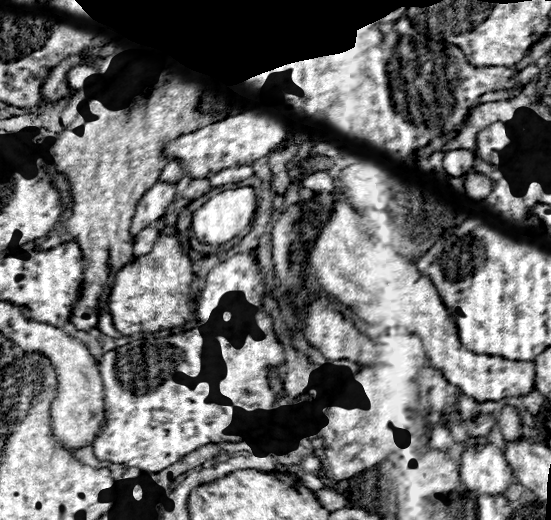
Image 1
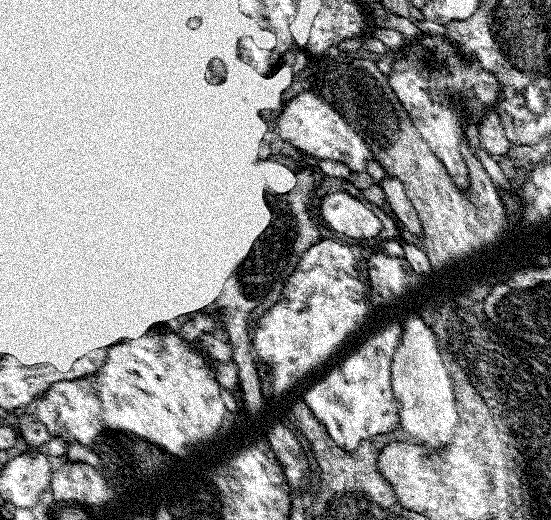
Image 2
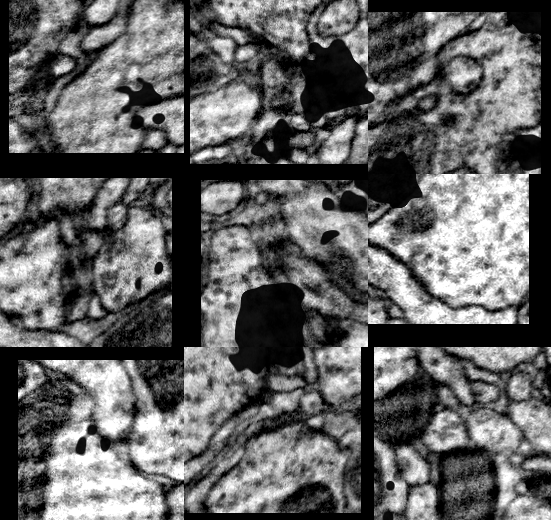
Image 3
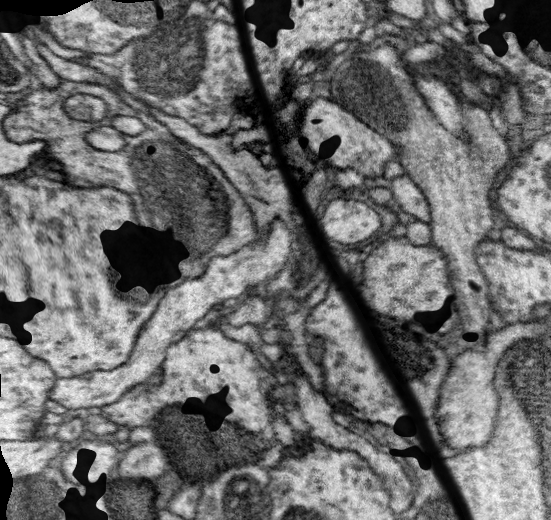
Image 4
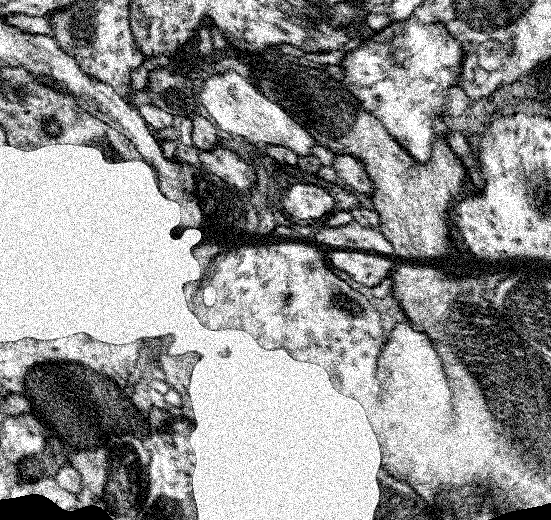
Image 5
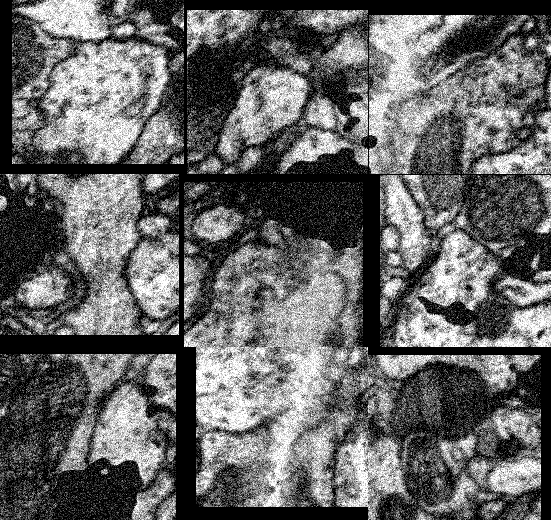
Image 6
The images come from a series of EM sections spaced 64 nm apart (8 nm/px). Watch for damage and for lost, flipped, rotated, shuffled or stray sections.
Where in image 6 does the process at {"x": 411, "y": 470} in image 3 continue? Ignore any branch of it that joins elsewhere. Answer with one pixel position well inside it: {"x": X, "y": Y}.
{"x": 479, "y": 469}

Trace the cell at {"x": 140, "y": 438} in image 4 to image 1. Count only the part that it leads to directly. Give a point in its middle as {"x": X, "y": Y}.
{"x": 441, "y": 439}

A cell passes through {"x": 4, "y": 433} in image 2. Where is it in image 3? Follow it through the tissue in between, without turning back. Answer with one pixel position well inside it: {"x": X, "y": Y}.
{"x": 518, "y": 387}

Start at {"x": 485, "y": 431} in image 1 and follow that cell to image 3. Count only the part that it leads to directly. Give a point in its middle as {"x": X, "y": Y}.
{"x": 485, "y": 394}

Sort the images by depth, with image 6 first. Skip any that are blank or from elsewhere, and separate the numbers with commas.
6, 5, 2, 4, 1, 3

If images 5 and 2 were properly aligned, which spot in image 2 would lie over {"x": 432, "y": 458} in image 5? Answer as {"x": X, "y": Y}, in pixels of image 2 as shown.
{"x": 454, "y": 497}

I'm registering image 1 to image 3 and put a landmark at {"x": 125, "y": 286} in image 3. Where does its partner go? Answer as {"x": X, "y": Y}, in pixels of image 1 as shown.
{"x": 143, "y": 314}

